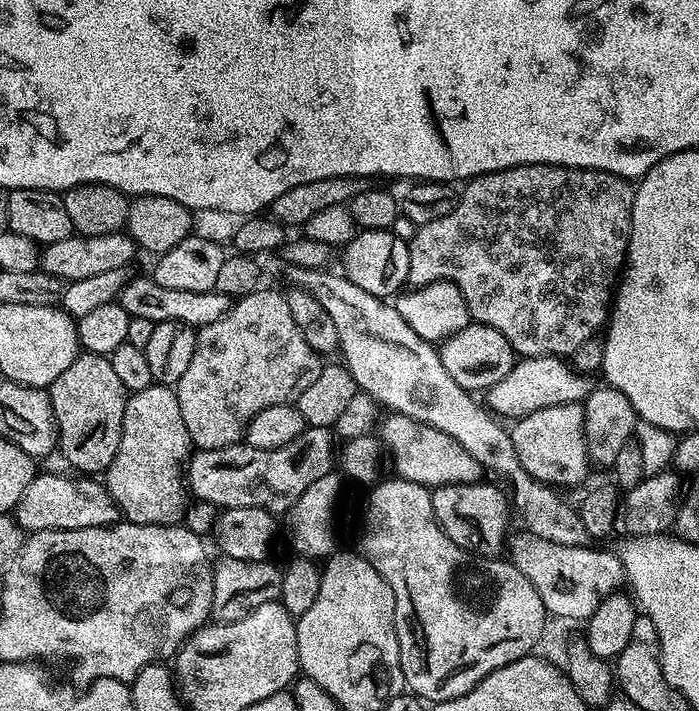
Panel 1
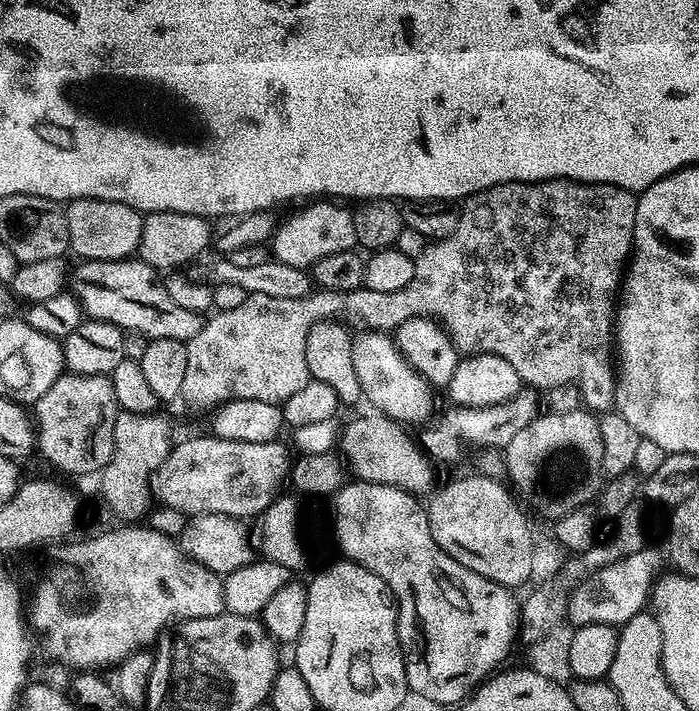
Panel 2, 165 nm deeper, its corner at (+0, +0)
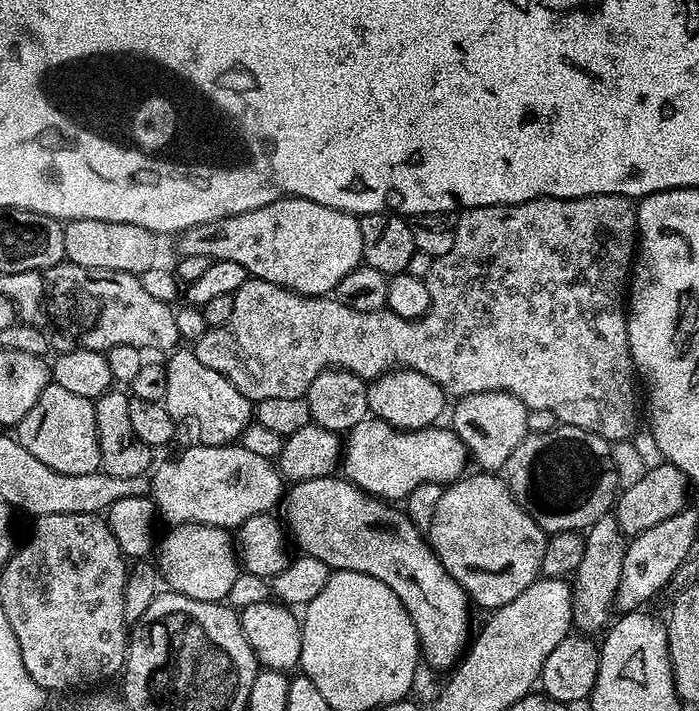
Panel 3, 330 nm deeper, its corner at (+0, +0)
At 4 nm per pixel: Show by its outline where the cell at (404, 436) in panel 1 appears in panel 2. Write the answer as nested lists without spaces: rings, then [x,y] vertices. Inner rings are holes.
[[[372,414],[376,416],[356,416],[348,425],[343,425],[342,431],[338,436],[338,452],[346,465],[347,471],[352,472],[357,481],[369,486],[381,484],[382,486],[394,486],[398,490],[406,490],[413,494],[420,492],[431,493],[432,488],[432,467],[433,461],[417,443],[408,441],[405,425],[391,420],[389,416],[383,414]]]

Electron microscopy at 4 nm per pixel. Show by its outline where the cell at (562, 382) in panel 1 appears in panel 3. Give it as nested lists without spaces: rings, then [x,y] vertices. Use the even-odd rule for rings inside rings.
[[[369,418],[358,422],[346,434],[346,443],[342,448],[342,472],[354,487],[369,496],[375,496],[385,502],[400,502],[411,494],[420,484],[438,484],[447,486],[465,475],[467,464],[470,464],[468,448],[463,444],[451,427],[433,426],[417,432],[401,432],[392,428],[386,421]]]

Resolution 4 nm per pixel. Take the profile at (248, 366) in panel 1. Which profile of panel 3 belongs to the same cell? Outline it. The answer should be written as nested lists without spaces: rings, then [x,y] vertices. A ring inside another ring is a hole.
[[[539,196],[537,200],[528,200],[525,204],[495,204],[465,208],[456,218],[454,246],[450,246],[450,254],[435,257],[430,266],[426,283],[430,290],[432,305],[419,320],[398,318],[387,310],[363,312],[352,309],[331,295],[299,296],[298,293],[291,292],[289,288],[282,288],[274,282],[249,278],[242,282],[242,286],[238,286],[238,290],[231,296],[234,310],[230,314],[230,322],[217,328],[209,328],[206,334],[202,334],[200,340],[195,341],[194,351],[198,362],[202,362],[202,366],[210,366],[210,370],[218,370],[222,378],[229,380],[247,400],[253,402],[266,398],[307,397],[310,382],[314,382],[314,378],[318,378],[318,374],[322,374],[327,368],[345,368],[346,371],[360,376],[365,382],[385,376],[393,369],[409,368],[418,374],[426,374],[426,378],[437,384],[448,398],[483,392],[509,392],[514,394],[514,398],[521,400],[529,410],[550,410],[560,424],[590,430],[609,442],[631,440],[638,431],[638,425],[636,425],[636,384],[632,381],[634,365],[628,349],[626,289],[630,284],[634,253],[638,248],[636,204],[627,196],[583,196],[569,200]]]

